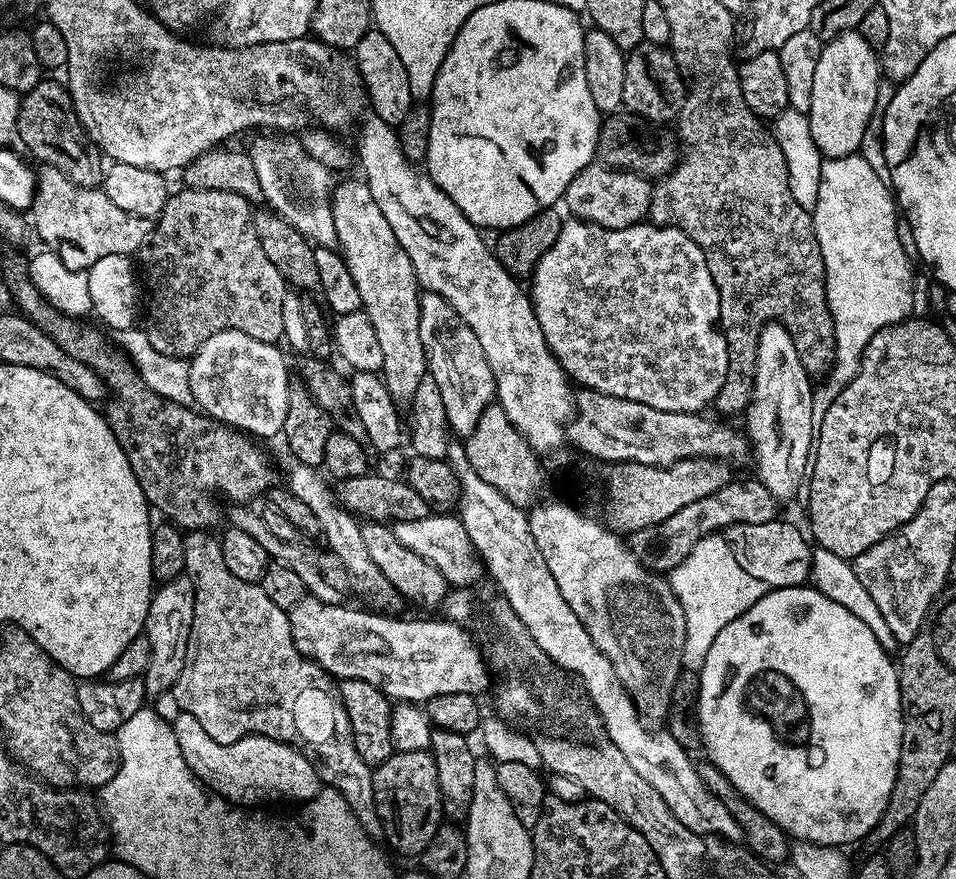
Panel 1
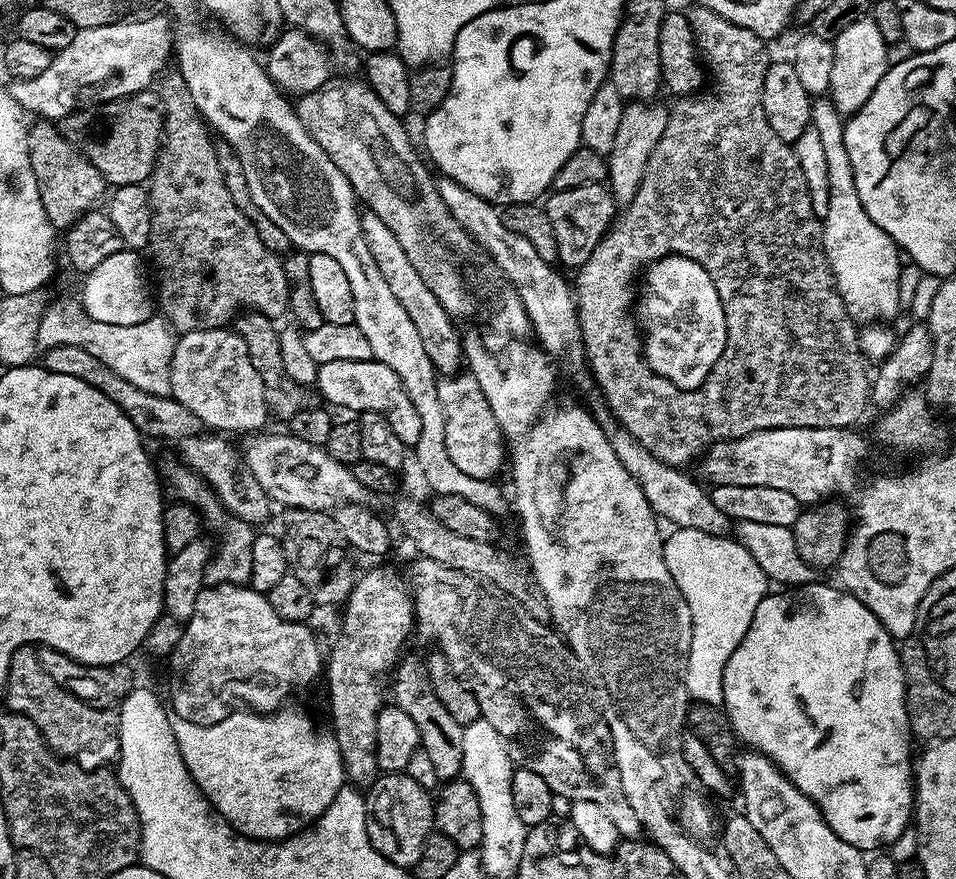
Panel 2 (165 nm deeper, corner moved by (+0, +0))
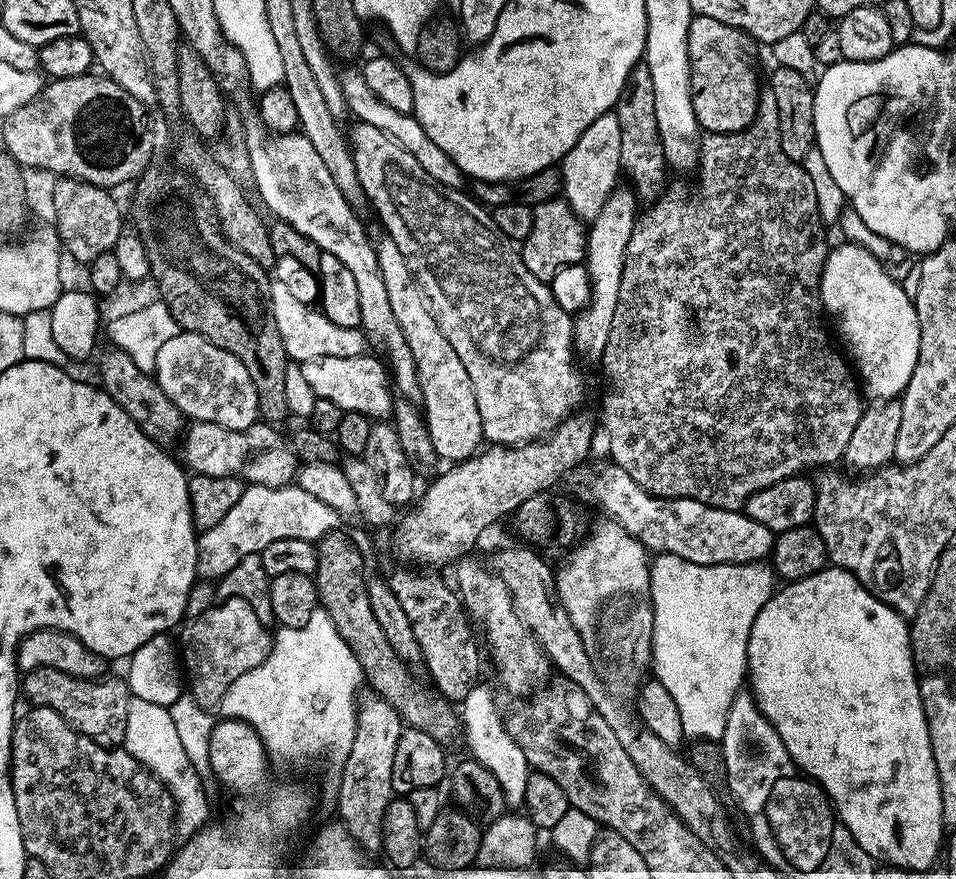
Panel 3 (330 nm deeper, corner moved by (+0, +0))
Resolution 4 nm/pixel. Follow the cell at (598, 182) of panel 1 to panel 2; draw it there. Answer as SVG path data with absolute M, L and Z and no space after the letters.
M587 184L574 190L553 191L542 205L554 226L557 261L565 269L572 268L571 270L579 270L588 261L594 246L598 246L618 212L617 202L604 184Z

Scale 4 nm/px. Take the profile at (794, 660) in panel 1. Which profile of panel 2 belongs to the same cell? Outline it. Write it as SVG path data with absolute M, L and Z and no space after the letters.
M813 582L792 586L787 590L776 590L764 597L758 610L754 610L750 630L746 630L742 642L738 642L738 650L734 650L734 654L730 654L730 662L726 662L726 670L722 674L722 711L728 717L728 725L735 732L737 741L741 745L749 744L752 747L749 749L771 760L803 796L813 800L824 816L828 828L834 830L838 838L861 850L880 850L883 849L880 848L883 844L894 843L907 828L909 831L910 821L914 816L914 737L912 727L908 724L904 697L904 668L900 665L897 641L892 639L877 616L857 596L845 592L843 587L835 587Z

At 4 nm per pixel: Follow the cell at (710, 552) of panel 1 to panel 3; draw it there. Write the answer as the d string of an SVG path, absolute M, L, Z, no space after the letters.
M661 552L650 564L650 590L652 591L652 613L654 614L654 634L652 635L652 667L655 679L670 690L670 698L674 698L674 706L678 706L678 718L682 718L682 730L685 737L693 741L715 740L723 741L726 730L726 714L730 710L730 702L745 687L748 676L748 643L750 642L750 630L754 626L754 618L758 618L758 612L770 599L774 591L774 572L767 563L755 564L695 564L686 562L686 558L678 558L669 552Z

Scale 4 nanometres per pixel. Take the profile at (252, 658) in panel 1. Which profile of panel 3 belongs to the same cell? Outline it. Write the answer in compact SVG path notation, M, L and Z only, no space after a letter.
M237 596L213 604L210 610L198 614L198 618L188 620L183 628L179 643L182 645L186 684L192 687L192 699L209 710L219 705L222 694L230 690L230 682L234 682L234 678L242 678L246 670L254 670L254 666L268 657L274 639L273 633L258 618L258 614L254 614L254 606Z

